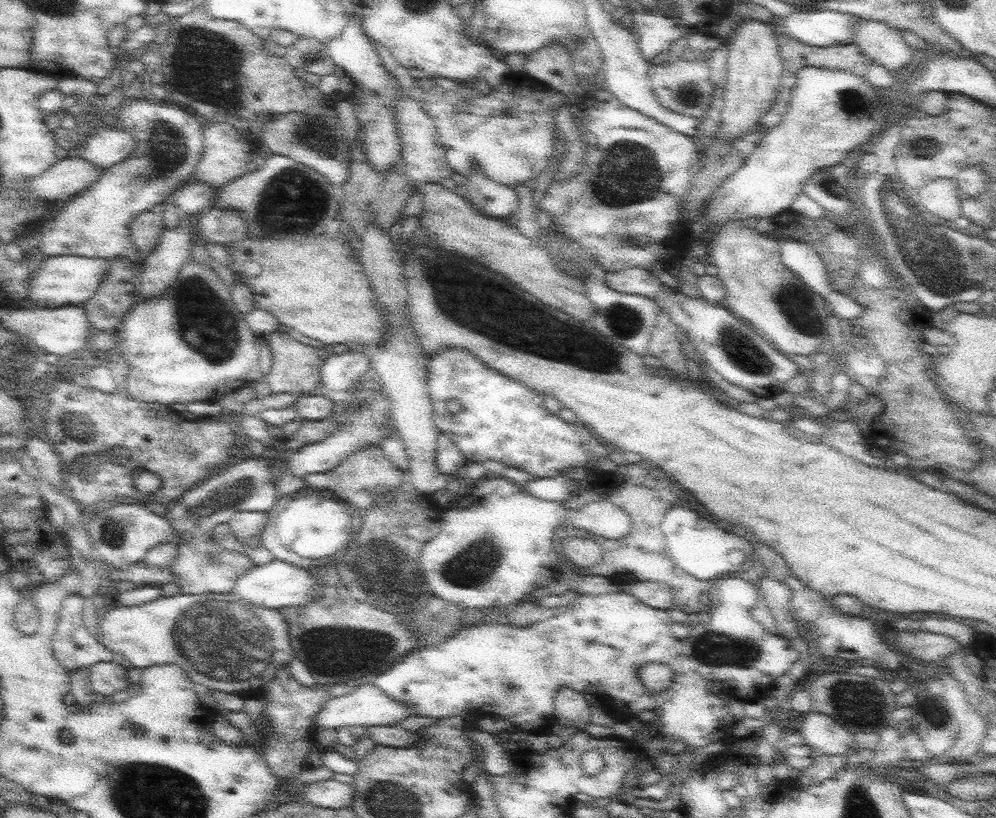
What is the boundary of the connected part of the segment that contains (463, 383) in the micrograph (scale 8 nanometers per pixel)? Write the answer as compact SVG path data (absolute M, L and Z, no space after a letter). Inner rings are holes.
M450 347L438 351L429 359L427 375L436 426L456 443L468 461L481 463L488 459L496 460L506 466L530 472L534 478L540 479L564 475L570 466L585 467L592 471L590 468L596 460L606 458L614 450L606 442L598 440L586 426L568 424L562 418L550 414L544 406L544 396L540 392L488 366L469 350ZM450 400L460 402L463 406L460 412L452 414L448 410L447 404Z

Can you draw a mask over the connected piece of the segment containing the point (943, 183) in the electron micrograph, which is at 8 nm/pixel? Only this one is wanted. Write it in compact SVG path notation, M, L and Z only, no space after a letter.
M937 179L916 191L922 206L933 215L956 220L962 214L958 188L954 179Z

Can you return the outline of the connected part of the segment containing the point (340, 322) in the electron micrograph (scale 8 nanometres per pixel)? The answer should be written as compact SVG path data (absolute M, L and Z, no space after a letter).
M339 231L336 237L330 238L326 233L320 236L312 236L312 238L306 238L304 242L298 242L298 240L268 240L268 238L257 238L246 237L242 240L236 242L229 242L225 244L228 250L233 256L233 264L230 268L234 271L237 281L242 281L244 284L250 285L252 292L254 294L254 300L258 308L264 308L268 312L272 312L278 320L279 324L284 325L289 328L296 328L296 331L302 333L304 336L309 336L310 338L318 339L323 344L339 345L339 344L349 344L354 347L361 348L362 346L370 346L371 348L379 347L383 340L385 339L385 332L388 331L388 321L385 319L384 314L382 314L379 302L376 302L376 296L374 296L374 290L368 282L367 274L364 274L362 270L362 263L354 252L352 247L350 247L350 242L348 237L345 236L343 232Z

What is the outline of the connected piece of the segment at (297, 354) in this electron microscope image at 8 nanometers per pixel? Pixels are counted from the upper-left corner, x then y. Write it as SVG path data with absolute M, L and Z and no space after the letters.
M276 331L264 339L264 343L271 348L272 369L266 374L272 394L280 392L312 392L320 388L321 368L324 361L331 355L324 348L314 348L314 346L304 344L295 340L287 332Z

